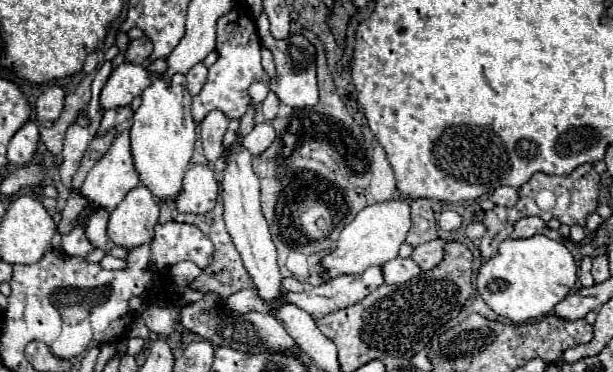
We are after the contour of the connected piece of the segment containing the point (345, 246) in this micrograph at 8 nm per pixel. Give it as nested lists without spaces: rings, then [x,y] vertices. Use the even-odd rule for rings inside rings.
[[[392,199],[364,207],[354,217],[354,221],[342,229],[338,237],[338,247],[320,259],[320,267],[324,269],[322,277],[328,281],[338,275],[360,275],[372,265],[384,265],[386,261],[398,257],[398,249],[404,243],[408,229],[410,203],[406,199]]]

